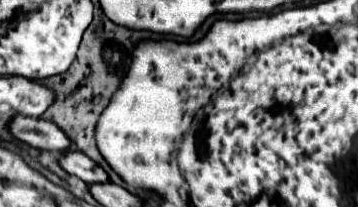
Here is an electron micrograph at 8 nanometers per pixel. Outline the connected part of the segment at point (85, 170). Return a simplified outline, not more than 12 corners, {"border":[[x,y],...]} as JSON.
{"border":[[67,150],[59,164],[83,182],[109,182],[109,176],[87,154]]}

